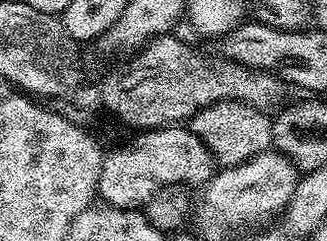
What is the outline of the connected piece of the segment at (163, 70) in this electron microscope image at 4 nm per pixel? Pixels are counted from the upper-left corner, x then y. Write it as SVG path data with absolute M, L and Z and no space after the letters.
M166 33L162 37L151 38L141 50L119 61L122 63L116 65L102 80L100 96L105 108L131 130L139 132L182 124L198 110L218 101L246 102L257 108L269 108L268 106L274 106L281 100L284 83L276 75L269 74L266 70L249 70L247 66L225 60L209 62L208 59L201 58L188 43L174 37L173 33Z

